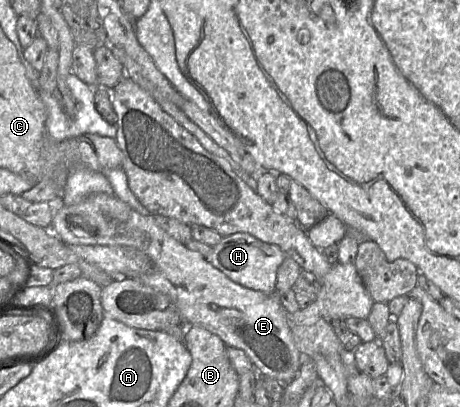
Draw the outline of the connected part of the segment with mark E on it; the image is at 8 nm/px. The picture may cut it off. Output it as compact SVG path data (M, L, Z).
M95 193L79 203L63 204L56 211L50 230L67 245L124 245L144 252L152 261L152 268L144 275L134 278L166 294L176 306L183 324L201 326L220 337L226 346L243 350L260 376L271 377L285 384L298 374L303 355L294 342L286 310L279 298L279 293L294 287L302 271L300 265L291 257L285 257L277 270L275 293L266 294L246 288L229 279L199 252L190 250L185 244L171 237L152 217L142 215L115 194Z

